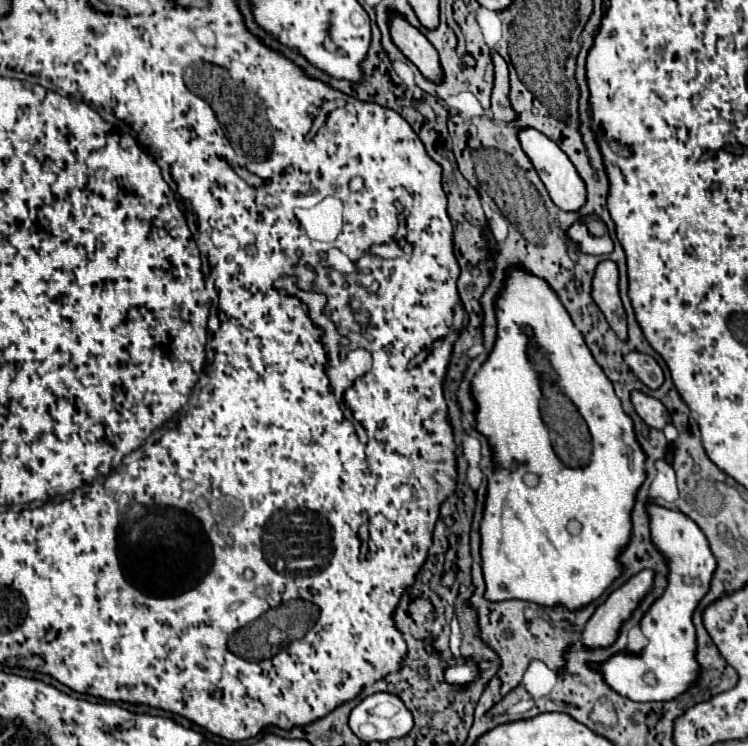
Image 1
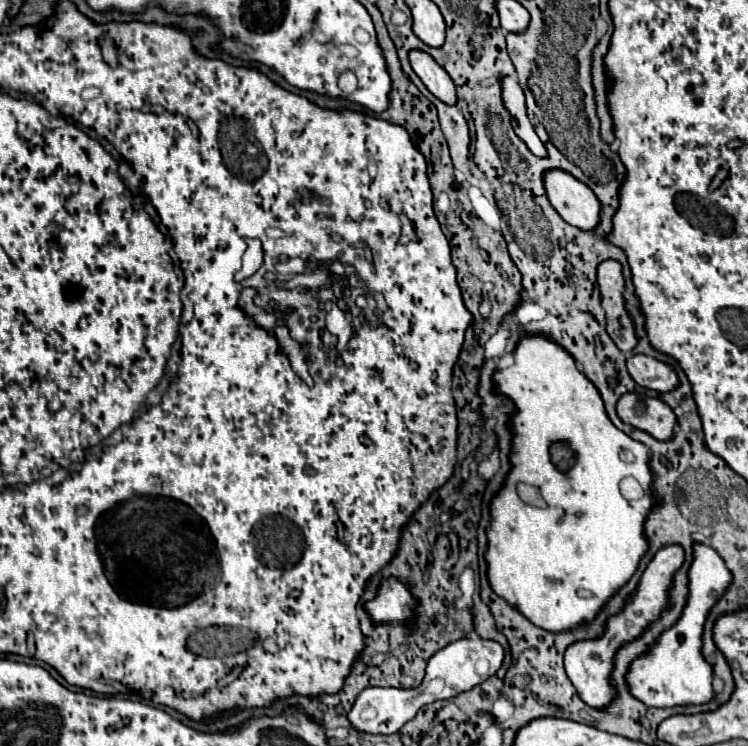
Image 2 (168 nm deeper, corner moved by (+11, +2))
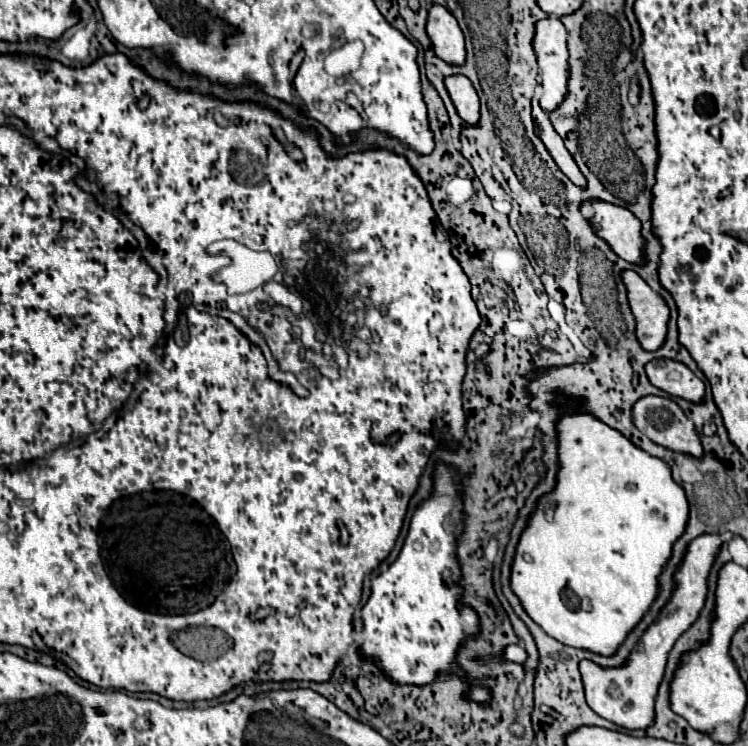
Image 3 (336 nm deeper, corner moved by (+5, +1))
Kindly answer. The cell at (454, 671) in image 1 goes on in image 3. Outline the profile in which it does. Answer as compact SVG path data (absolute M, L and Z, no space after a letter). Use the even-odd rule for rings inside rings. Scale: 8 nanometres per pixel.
M512 644L510 648L506 648L506 660L514 660L514 662L522 664L522 662L526 662L526 656L528 656L526 650L518 644Z

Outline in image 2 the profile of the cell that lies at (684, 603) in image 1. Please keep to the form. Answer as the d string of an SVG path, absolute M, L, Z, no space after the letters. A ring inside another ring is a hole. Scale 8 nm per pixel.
M704 543L692 545L692 557L694 559L688 569L688 597L680 619L670 629L666 629L644 655L636 657L626 671L630 693L650 707L700 705L714 697L712 667L708 667L700 655L702 625L708 611L712 609L712 603L716 603L716 599L720 599L720 595L726 591L732 575L720 555Z

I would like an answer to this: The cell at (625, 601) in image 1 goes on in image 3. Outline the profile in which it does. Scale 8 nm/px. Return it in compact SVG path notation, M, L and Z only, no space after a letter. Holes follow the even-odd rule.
M702 534L690 542L686 556L674 576L676 590L672 594L672 600L662 608L658 622L644 632L624 668L600 668L590 660L582 660L580 672L586 690L586 702L598 716L628 730L646 730L654 724L654 702L658 696L658 686L664 678L668 652L672 650L680 634L684 634L698 620L708 596L708 574L720 548L720 534Z

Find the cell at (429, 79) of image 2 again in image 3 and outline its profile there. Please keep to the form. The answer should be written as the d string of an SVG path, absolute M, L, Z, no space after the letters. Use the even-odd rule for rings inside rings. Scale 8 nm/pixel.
M448 76L446 88L454 100L454 106L464 122L470 126L480 124L480 98L466 76Z

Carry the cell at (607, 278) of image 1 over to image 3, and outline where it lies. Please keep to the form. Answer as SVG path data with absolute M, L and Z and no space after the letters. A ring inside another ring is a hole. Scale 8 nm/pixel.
M634 270L622 272L622 278L626 280L630 308L636 316L638 340L642 348L658 350L666 342L670 308L664 298L654 292Z

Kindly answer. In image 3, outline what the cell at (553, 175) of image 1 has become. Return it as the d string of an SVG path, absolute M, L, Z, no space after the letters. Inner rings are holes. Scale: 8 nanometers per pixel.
M594 200L592 204L596 210L596 216L590 218L594 232L598 232L598 236L602 236L620 258L642 266L646 262L642 222L628 208L606 204L602 200Z

